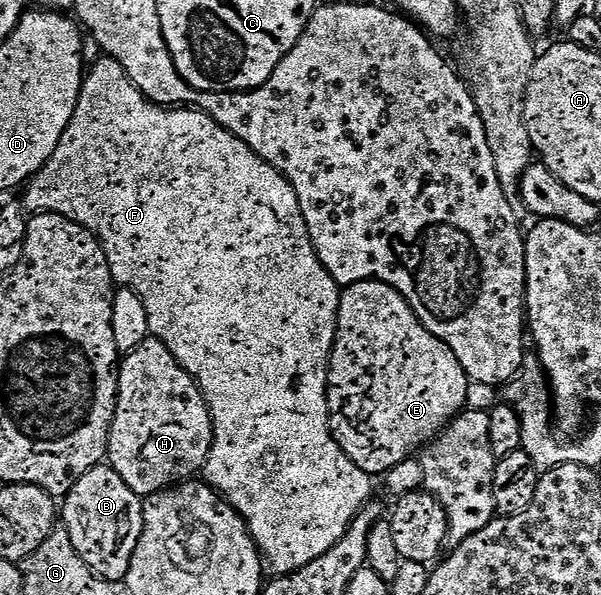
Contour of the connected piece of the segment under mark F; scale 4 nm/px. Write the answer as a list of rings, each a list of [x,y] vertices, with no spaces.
[[[101,57],[97,63],[91,64],[90,70],[87,72],[84,88],[82,89],[82,97],[78,101],[78,109],[74,113],[74,121],[70,121],[70,129],[66,129],[66,137],[62,137],[62,145],[58,145],[58,153],[54,153],[54,157],[50,162],[38,172],[31,183],[27,184],[27,191],[26,207],[33,216],[45,213],[61,215],[86,229],[90,229],[98,236],[100,244],[106,249],[106,257],[110,261],[110,269],[114,273],[117,284],[121,288],[137,291],[142,297],[142,301],[146,303],[146,313],[150,313],[152,335],[166,345],[170,345],[170,353],[174,353],[174,357],[178,357],[180,364],[199,381],[200,387],[204,390],[206,401],[212,410],[212,420],[216,426],[214,449],[210,453],[206,468],[207,482],[211,483],[232,504],[232,508],[248,523],[250,533],[256,539],[256,544],[260,546],[260,553],[264,556],[267,566],[271,570],[273,567],[277,576],[289,575],[314,561],[318,561],[318,557],[330,553],[330,549],[334,549],[334,545],[338,545],[338,541],[342,541],[342,537],[346,537],[346,533],[352,528],[354,520],[367,508],[364,506],[372,499],[372,483],[374,483],[374,479],[373,476],[367,475],[358,465],[354,465],[354,461],[344,452],[342,445],[336,440],[335,433],[332,432],[332,410],[328,404],[328,369],[332,362],[332,351],[336,347],[336,334],[340,328],[340,296],[342,288],[318,257],[316,246],[310,237],[310,229],[306,225],[306,217],[302,213],[302,201],[298,201],[298,193],[294,189],[292,182],[281,171],[274,169],[274,165],[270,165],[270,161],[266,161],[261,155],[254,153],[254,149],[250,149],[250,145],[246,145],[246,141],[237,139],[234,133],[230,133],[230,129],[218,125],[218,121],[214,121],[212,115],[207,115],[204,111],[197,111],[190,107],[163,107],[157,103],[151,103],[142,93],[142,89],[138,89],[138,85],[134,85],[134,81],[130,81],[126,69],[122,69],[122,65],[118,60]]]

